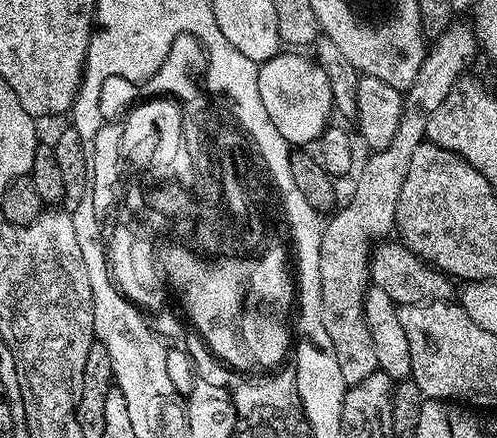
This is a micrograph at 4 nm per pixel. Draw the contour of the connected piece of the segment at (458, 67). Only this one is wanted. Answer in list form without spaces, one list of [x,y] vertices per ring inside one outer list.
[[[454,21],[445,28],[440,37],[432,40],[431,46],[426,50],[423,65],[419,65],[419,74],[403,93],[399,129],[395,129],[395,137],[391,137],[391,145],[387,145],[387,149],[372,152],[370,160],[367,161],[360,176],[359,185],[355,185],[351,189],[350,195],[353,196],[350,197],[349,204],[341,212],[338,210],[332,216],[334,219],[330,223],[328,220],[324,224],[319,245],[319,289],[321,290],[319,322],[328,346],[335,351],[335,357],[339,361],[339,373],[343,373],[346,388],[361,386],[367,377],[371,377],[379,369],[375,357],[375,341],[371,341],[371,329],[367,329],[365,320],[365,292],[371,286],[370,254],[378,241],[394,234],[399,192],[403,190],[403,180],[407,178],[407,165],[411,165],[411,156],[415,153],[418,145],[426,142],[425,130],[427,121],[431,121],[431,113],[435,113],[435,109],[439,109],[443,97],[447,97],[447,93],[451,93],[451,85],[455,85],[455,81],[466,74],[465,66],[476,55],[479,55],[477,32],[470,24],[468,27],[465,23]]]

